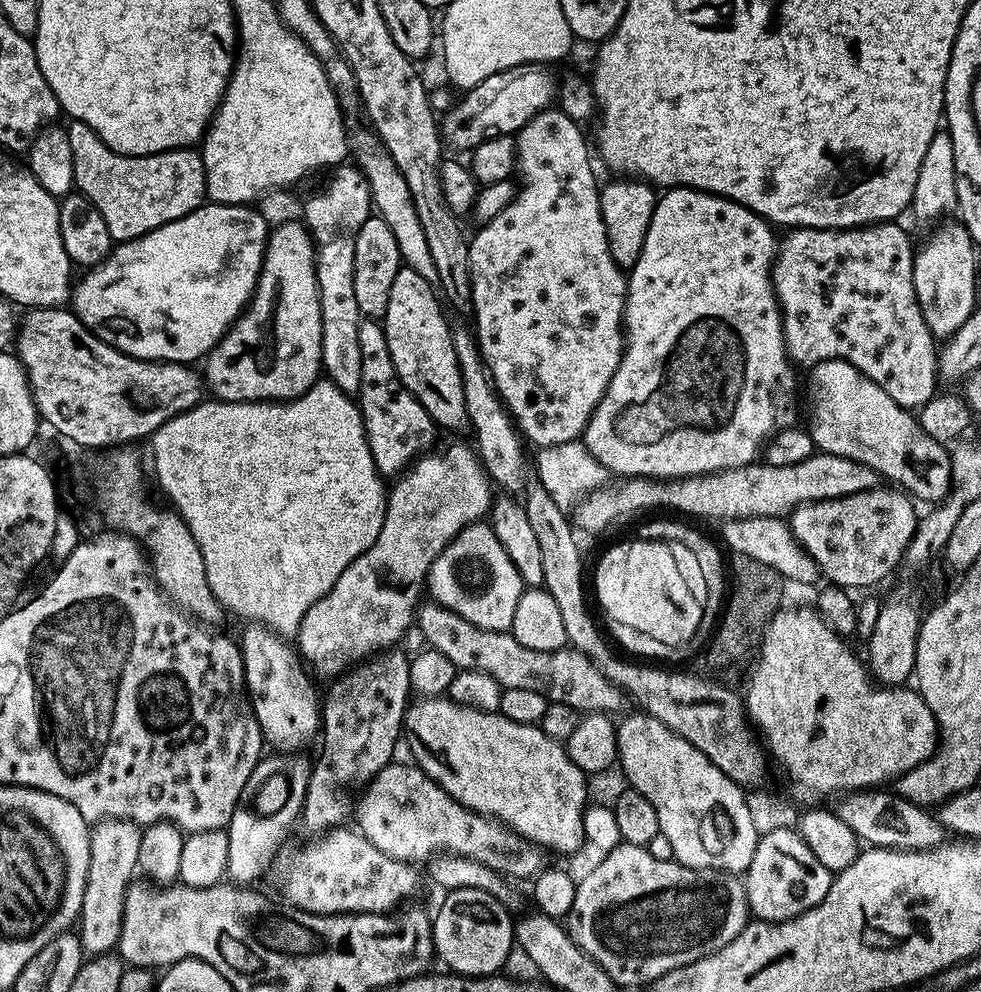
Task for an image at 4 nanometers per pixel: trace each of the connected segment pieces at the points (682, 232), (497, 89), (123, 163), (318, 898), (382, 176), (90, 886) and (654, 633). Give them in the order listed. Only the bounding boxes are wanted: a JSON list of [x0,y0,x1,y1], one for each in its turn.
[[582,188,797,478],[442,64,558,148],[66,120,206,242],[274,826,417,916],[354,135,439,286],[78,820,142,957],[596,538,702,648]]

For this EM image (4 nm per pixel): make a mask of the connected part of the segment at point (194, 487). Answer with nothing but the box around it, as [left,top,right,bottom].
[150,378,386,637]

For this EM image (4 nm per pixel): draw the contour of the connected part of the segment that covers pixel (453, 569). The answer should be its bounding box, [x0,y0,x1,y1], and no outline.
[426,522,526,632]

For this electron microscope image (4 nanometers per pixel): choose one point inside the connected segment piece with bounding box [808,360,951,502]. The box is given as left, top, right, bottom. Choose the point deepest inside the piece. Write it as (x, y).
(852, 416)

